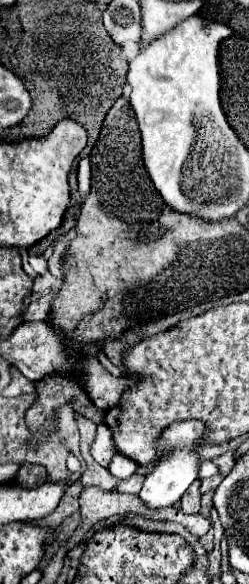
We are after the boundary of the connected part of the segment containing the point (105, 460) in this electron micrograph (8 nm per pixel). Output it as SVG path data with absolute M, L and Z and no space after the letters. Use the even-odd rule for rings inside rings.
M98 424L96 440L94 440L90 452L92 452L92 458L94 458L100 466L104 466L104 468L108 468L112 456L116 454L116 448L114 448L112 438L110 438L110 430L108 430L104 424Z

